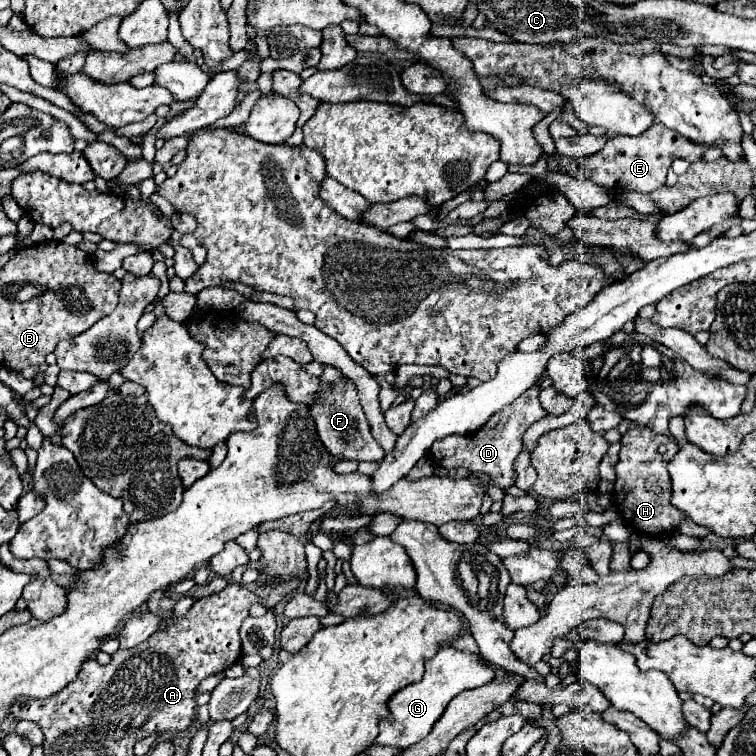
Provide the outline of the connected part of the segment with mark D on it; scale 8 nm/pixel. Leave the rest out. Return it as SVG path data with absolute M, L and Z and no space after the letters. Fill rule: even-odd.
M530 388L520 398L516 398L510 406L506 406L494 414L488 420L488 424L484 424L478 432L464 434L464 436L452 434L444 440L438 440L432 444L430 454L446 470L464 466L464 468L472 470L474 474L488 474L492 478L494 486L498 486L500 490L506 490L506 488L514 486L514 482L516 482L516 472L514 472L512 464L514 464L516 456L520 454L524 432L528 430L528 426L532 426L534 422L538 422L544 416L548 416L548 412L538 404L538 388Z

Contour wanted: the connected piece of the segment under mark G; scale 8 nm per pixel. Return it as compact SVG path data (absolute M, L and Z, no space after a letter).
M452 646L440 648L424 666L424 676L420 682L410 684L396 692L390 702L388 710L392 714L392 720L382 720L380 722L380 734L376 738L378 744L394 748L408 748L432 732L432 726L438 722L442 712L446 710L448 702L458 696L464 690L472 690L478 686L488 684L494 678L494 670L478 656L472 652L462 652Z

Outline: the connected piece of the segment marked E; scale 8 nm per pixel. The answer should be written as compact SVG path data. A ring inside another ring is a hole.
M654 124L652 128L648 128L646 132L642 132L640 136L616 136L610 138L606 142L606 146L596 152L594 156L590 156L588 162L592 168L592 180L604 188L614 188L620 190L636 190L636 192L654 192L658 188L664 186L666 182L666 172L670 168L670 164L676 158L684 158L688 162L698 162L702 152L708 146L704 144L694 144L688 138L680 136L678 132L662 126L662 124Z

